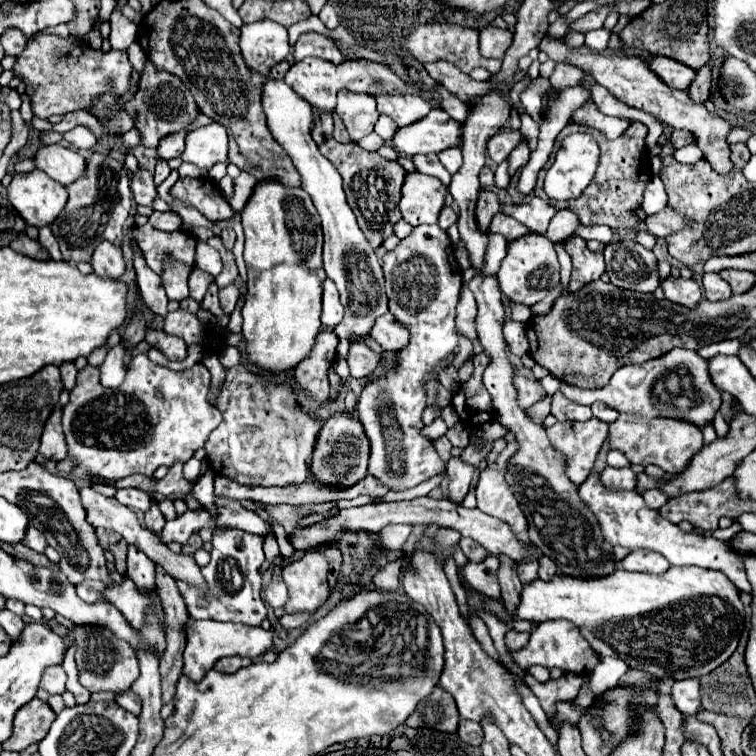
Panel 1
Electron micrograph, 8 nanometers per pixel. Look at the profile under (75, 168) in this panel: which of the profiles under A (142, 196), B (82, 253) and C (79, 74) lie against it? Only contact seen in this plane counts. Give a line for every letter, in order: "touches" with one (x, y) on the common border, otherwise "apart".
A: apart
B: touches (83, 172)
C: apart

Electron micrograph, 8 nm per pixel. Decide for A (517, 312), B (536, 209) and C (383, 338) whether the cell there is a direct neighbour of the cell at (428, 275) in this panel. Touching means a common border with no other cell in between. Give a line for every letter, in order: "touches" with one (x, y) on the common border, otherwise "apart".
A: apart
B: apart
C: touches (404, 326)

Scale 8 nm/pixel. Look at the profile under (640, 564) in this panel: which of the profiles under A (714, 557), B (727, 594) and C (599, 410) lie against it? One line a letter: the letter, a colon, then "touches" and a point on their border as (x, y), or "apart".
A: touches (656, 552)
B: touches (643, 572)
C: apart

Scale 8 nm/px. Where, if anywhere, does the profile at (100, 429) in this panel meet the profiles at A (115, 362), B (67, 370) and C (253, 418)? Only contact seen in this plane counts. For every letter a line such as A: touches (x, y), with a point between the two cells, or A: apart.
A: touches (107, 386)
B: touches (75, 381)
C: touches (216, 427)

